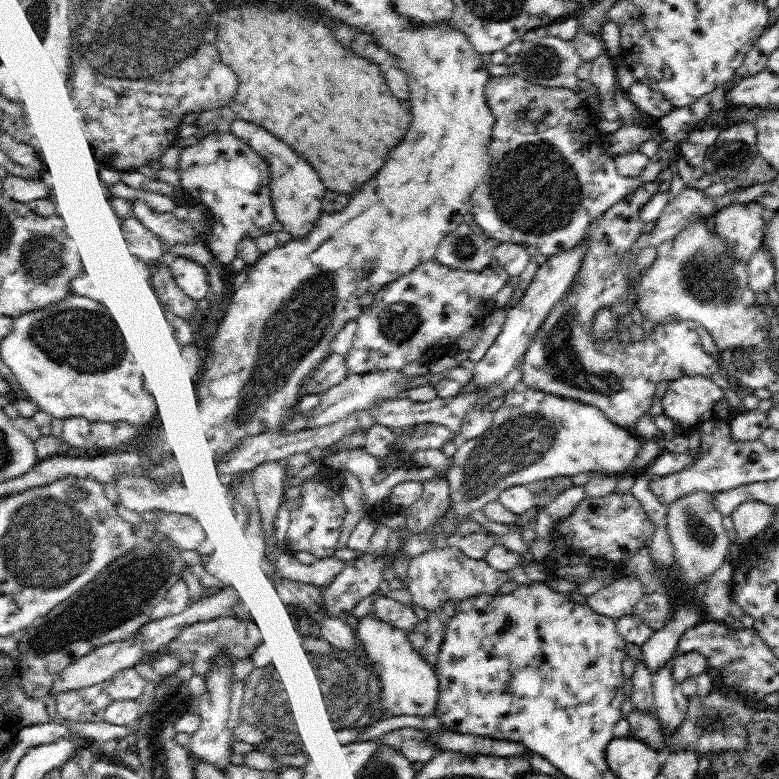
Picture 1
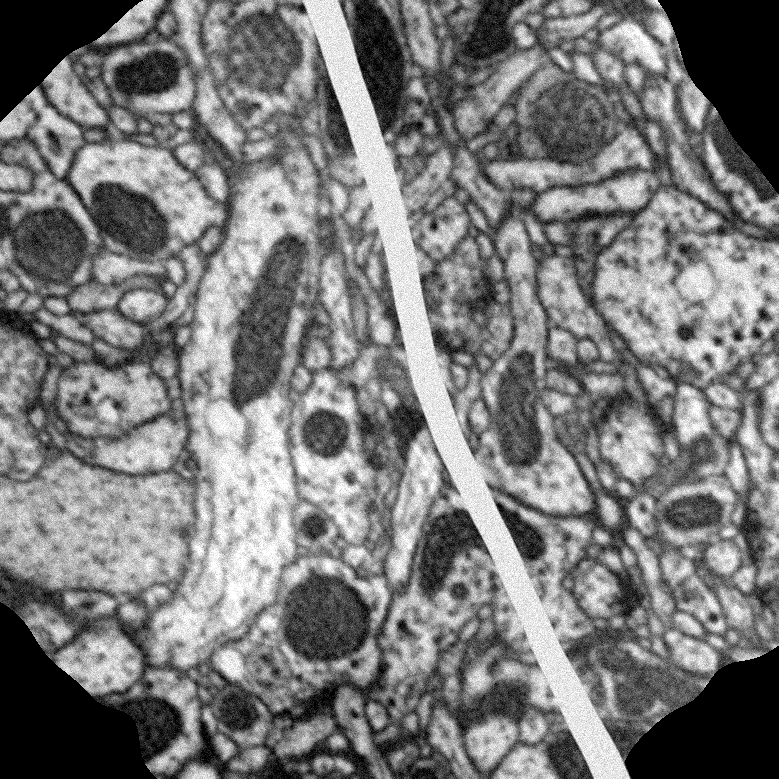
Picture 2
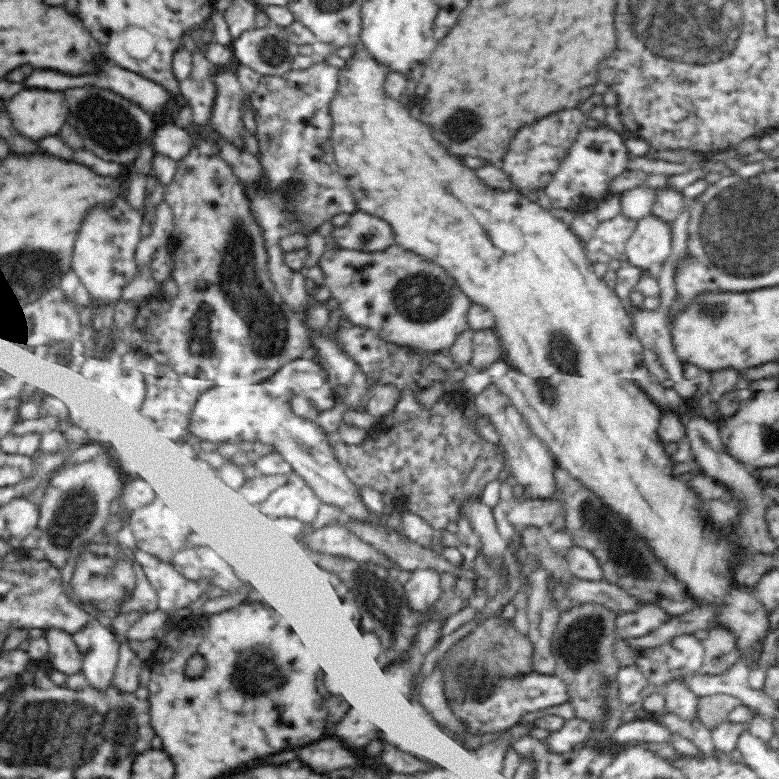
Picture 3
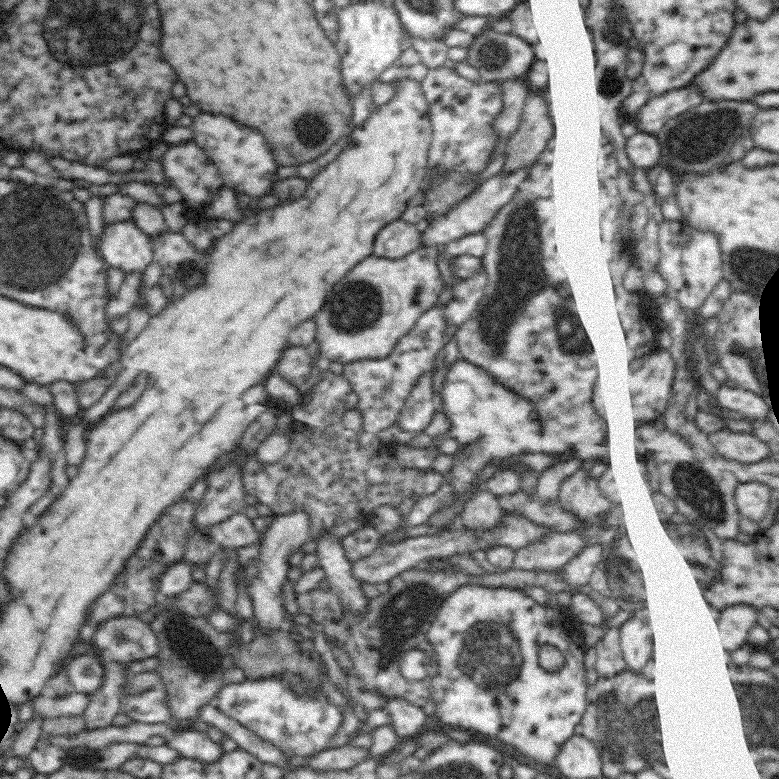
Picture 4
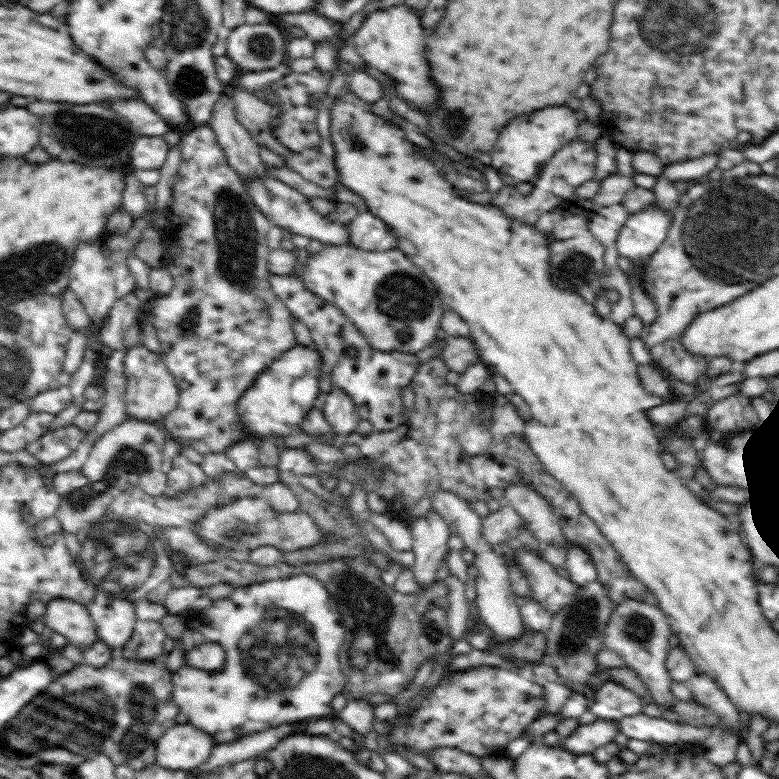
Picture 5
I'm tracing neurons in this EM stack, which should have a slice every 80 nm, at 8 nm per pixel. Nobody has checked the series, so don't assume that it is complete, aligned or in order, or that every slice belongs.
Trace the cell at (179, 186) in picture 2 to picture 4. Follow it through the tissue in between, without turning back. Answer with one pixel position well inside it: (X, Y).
(48, 349)

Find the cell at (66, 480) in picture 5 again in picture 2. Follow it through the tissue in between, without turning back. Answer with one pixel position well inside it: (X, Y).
(725, 559)

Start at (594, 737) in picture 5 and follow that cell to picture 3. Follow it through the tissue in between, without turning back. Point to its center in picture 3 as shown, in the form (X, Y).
(575, 732)

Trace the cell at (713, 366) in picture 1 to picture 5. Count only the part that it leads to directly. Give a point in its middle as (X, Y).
(219, 327)

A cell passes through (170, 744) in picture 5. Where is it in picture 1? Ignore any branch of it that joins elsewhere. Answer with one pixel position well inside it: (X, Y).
(635, 762)

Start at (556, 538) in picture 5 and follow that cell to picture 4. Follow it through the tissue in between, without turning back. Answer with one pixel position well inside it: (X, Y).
(225, 495)

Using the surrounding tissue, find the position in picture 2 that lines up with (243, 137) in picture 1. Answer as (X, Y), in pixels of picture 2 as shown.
(83, 439)

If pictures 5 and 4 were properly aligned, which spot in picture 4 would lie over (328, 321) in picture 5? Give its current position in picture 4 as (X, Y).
(426, 325)

